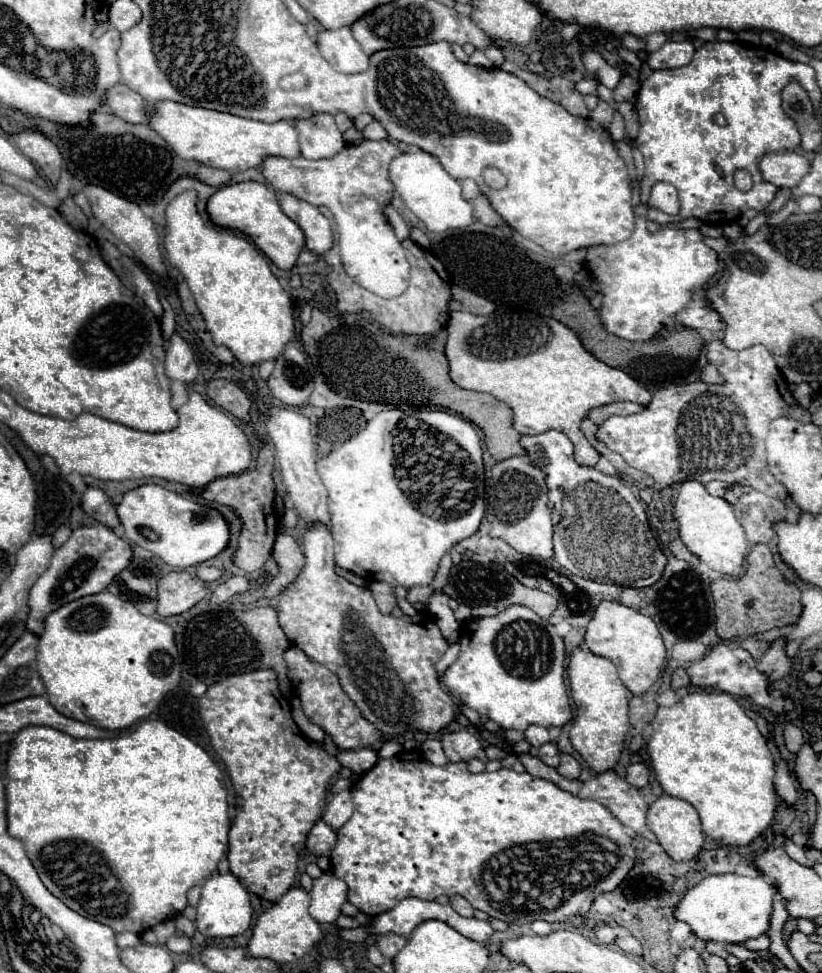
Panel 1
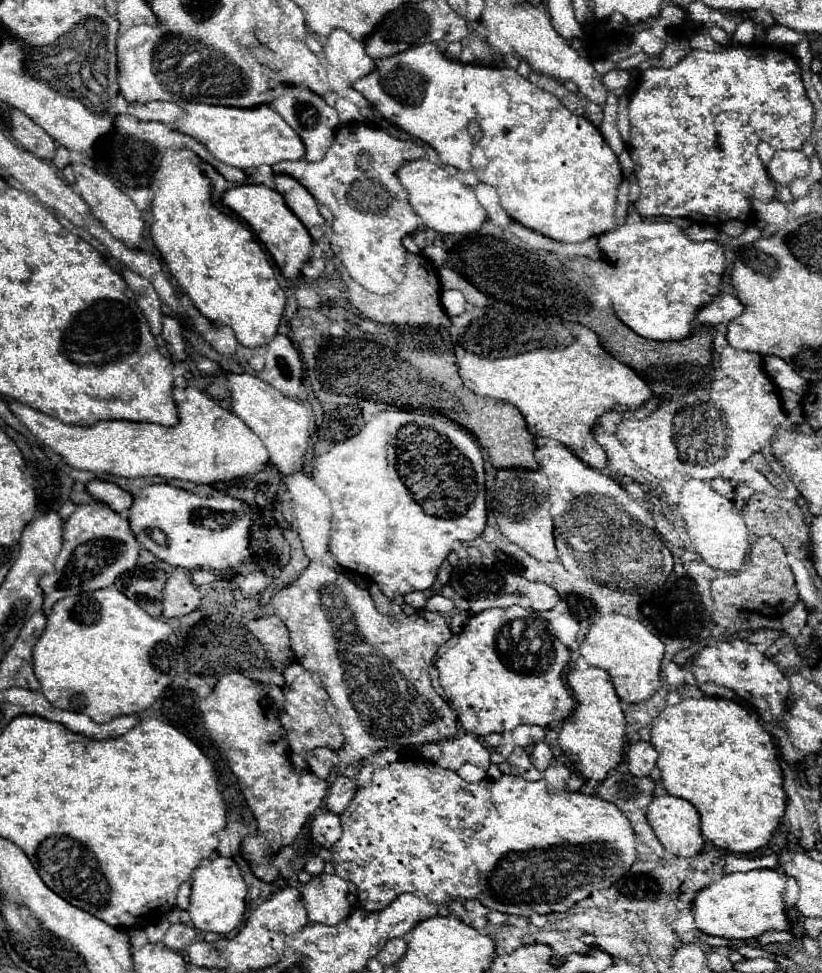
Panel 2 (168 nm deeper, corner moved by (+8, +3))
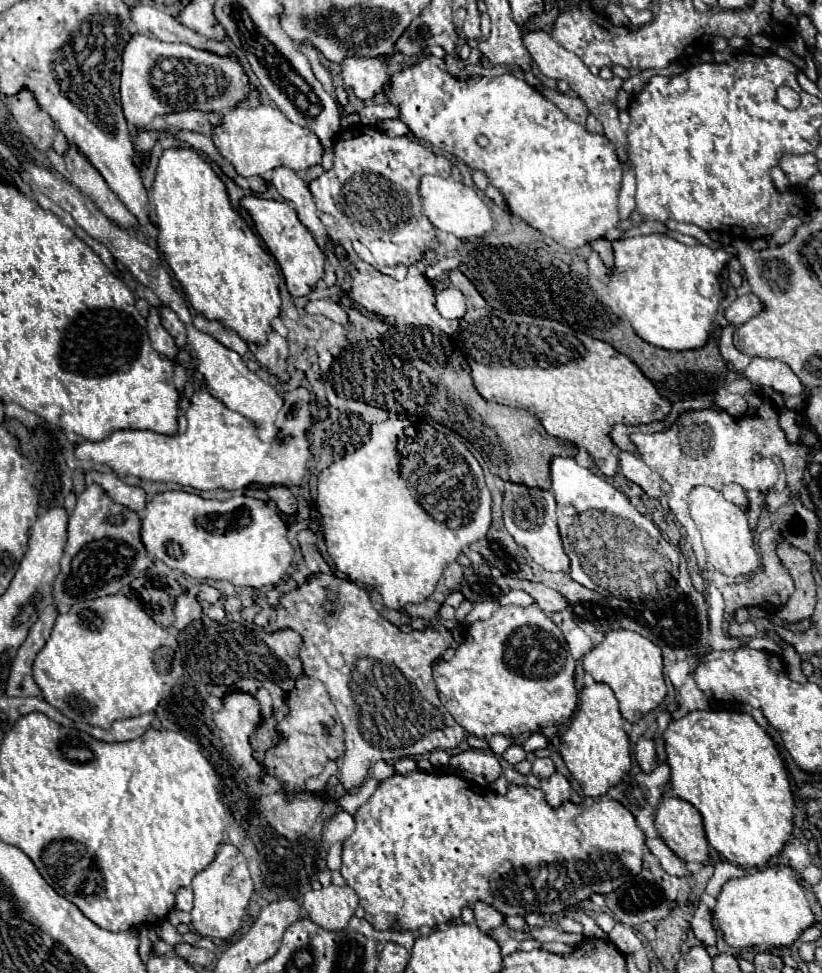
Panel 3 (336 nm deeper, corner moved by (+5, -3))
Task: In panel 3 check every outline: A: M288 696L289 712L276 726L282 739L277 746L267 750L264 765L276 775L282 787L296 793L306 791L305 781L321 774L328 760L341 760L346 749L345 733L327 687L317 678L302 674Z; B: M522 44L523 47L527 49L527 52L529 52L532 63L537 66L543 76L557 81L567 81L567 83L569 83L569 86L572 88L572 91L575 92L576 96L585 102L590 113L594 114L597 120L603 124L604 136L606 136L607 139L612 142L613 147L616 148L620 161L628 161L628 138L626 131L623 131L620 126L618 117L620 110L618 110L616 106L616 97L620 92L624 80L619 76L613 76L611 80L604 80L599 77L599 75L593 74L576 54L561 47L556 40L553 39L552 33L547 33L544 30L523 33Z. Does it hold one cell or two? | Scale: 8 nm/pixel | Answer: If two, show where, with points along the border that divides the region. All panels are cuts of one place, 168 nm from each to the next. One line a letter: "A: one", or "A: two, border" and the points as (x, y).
A: one
B: one

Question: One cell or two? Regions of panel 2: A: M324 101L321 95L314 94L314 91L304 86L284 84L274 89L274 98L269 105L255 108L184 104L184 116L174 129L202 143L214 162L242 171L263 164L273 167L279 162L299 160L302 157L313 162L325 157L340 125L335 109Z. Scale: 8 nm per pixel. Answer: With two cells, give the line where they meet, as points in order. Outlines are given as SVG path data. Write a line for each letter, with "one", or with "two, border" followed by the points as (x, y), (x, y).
A: two, border (268, 105), (301, 140), (304, 147), (303, 156)

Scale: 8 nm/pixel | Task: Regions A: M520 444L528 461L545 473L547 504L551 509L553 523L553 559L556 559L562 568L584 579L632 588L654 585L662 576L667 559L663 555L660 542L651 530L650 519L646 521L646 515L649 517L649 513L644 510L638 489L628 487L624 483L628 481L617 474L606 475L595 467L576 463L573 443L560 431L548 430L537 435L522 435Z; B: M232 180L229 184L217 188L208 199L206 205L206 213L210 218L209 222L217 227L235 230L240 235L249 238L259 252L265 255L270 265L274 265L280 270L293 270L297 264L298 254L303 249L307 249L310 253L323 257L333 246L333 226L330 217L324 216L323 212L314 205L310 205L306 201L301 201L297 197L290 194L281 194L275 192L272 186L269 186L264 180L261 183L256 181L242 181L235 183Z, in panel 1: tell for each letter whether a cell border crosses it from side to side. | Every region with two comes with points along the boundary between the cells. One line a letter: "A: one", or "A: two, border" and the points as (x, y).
A: one
B: two, border (278, 193), (276, 200), (281, 210), (303, 232), (304, 248)

